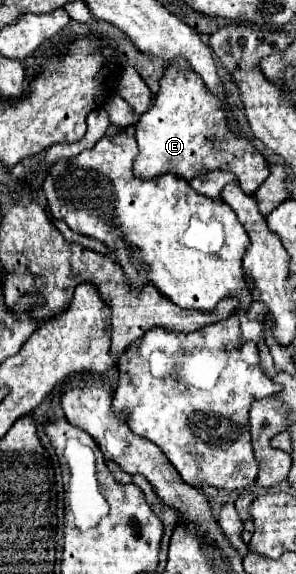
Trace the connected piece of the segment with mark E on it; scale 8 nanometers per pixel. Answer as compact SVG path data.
M166 68L152 108L144 112L136 124L136 140L140 152L134 160L134 174L140 180L154 180L174 172L190 182L194 176L226 170L234 172L244 192L254 194L270 174L268 162L250 140L238 140L238 136L230 132L226 118L220 114L218 100L206 92L206 86L194 76L194 72Z

